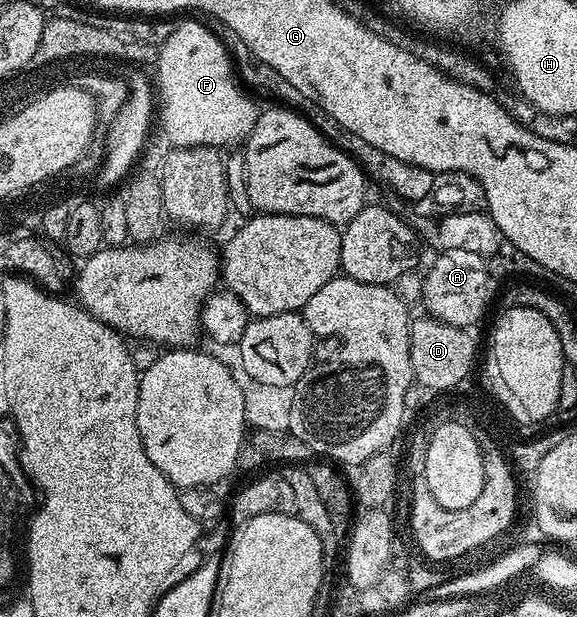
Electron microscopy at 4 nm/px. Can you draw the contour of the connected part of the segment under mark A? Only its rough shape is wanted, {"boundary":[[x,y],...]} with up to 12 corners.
{"boundary":[[442,249],[422,278],[425,312],[477,326],[491,270],[472,251]]}

